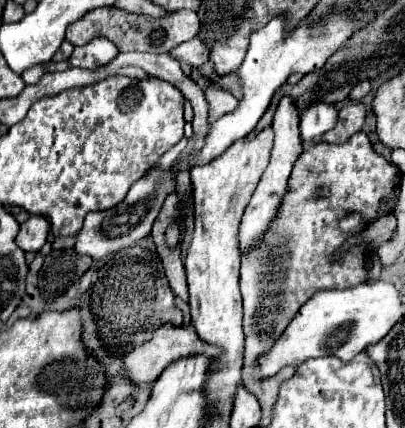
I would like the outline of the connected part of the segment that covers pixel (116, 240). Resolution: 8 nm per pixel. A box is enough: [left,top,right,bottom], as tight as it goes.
[74,167,176,259]

